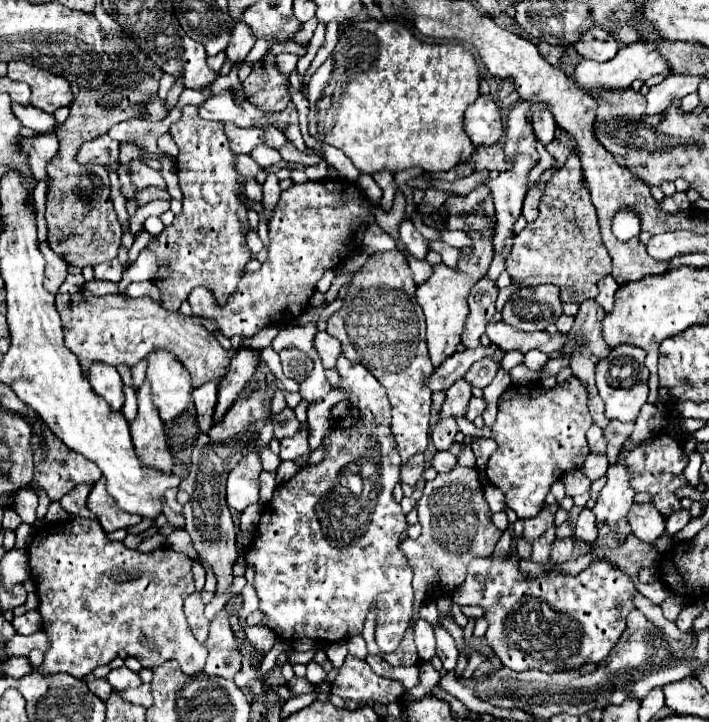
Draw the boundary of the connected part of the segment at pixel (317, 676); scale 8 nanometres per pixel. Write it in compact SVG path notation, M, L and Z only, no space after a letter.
M312 660L312 662L308 662L308 674L306 674L306 678L308 678L312 684L320 684L320 682L326 678L326 672L322 670L320 664L316 664L316 662Z

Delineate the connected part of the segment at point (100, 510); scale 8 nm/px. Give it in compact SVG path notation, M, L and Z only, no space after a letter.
M104 478L98 480L90 494L88 494L88 510L92 514L96 514L98 522L102 524L104 532L114 532L118 528L126 528L126 526L134 526L138 524L142 518L138 518L138 514L126 514L124 510L118 510L114 498L110 498L110 494L106 492L104 486Z

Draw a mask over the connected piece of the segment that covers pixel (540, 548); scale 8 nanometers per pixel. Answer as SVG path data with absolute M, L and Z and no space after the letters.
M552 524L542 536L534 540L532 558L530 558L534 564L550 564L550 544L554 542L554 538L556 538L556 526Z

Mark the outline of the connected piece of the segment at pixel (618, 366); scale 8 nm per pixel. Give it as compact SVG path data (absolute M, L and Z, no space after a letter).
M618 346L612 348L610 354L596 364L596 386L606 404L606 416L620 422L634 422L638 418L640 408L648 400L648 368L644 366L646 350L638 346Z

